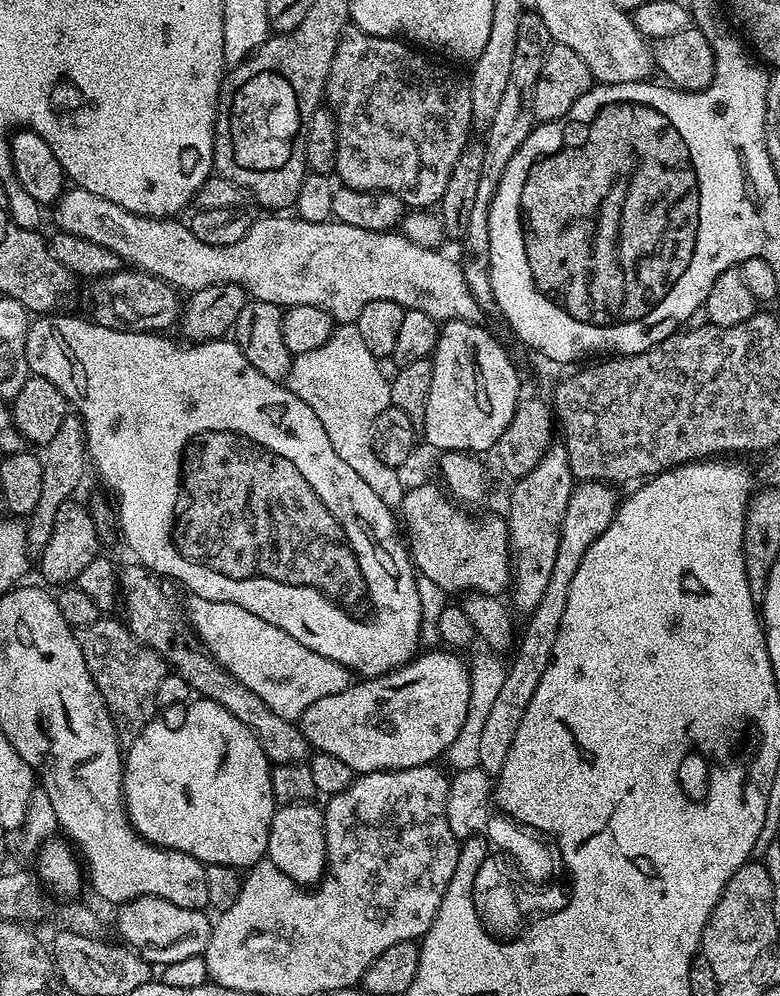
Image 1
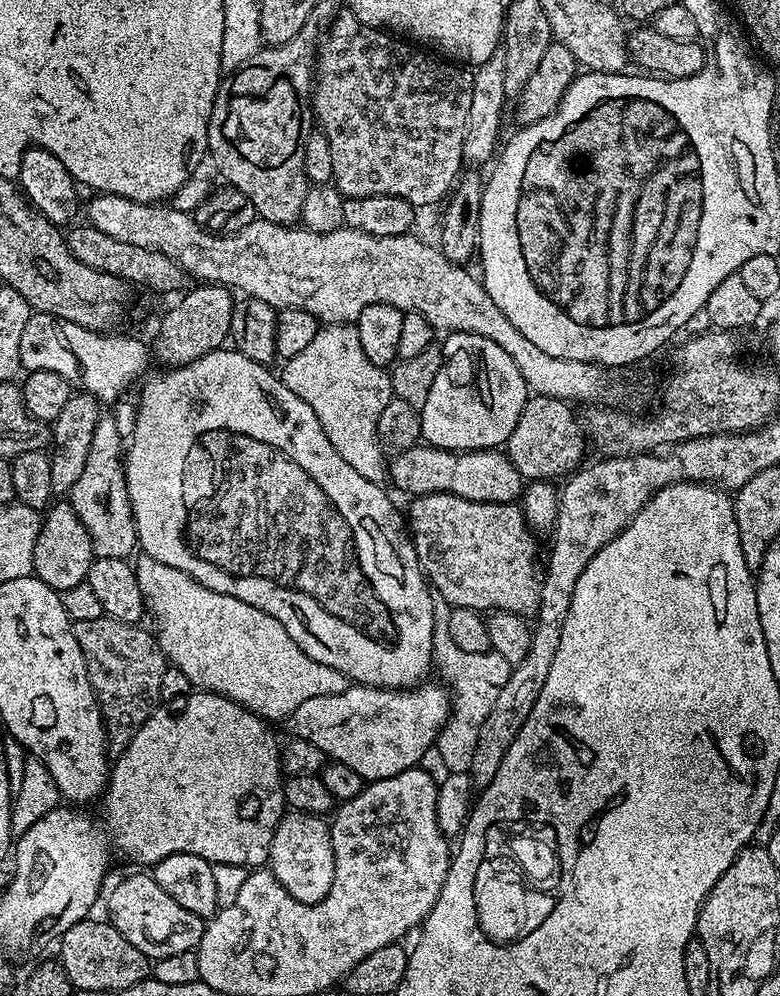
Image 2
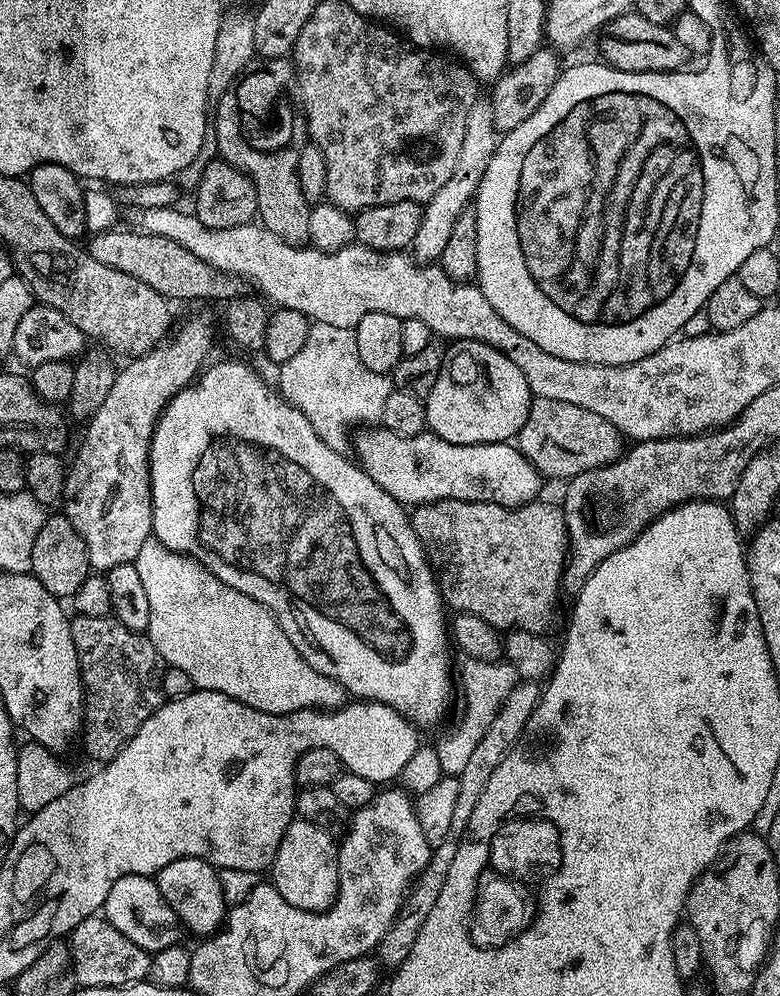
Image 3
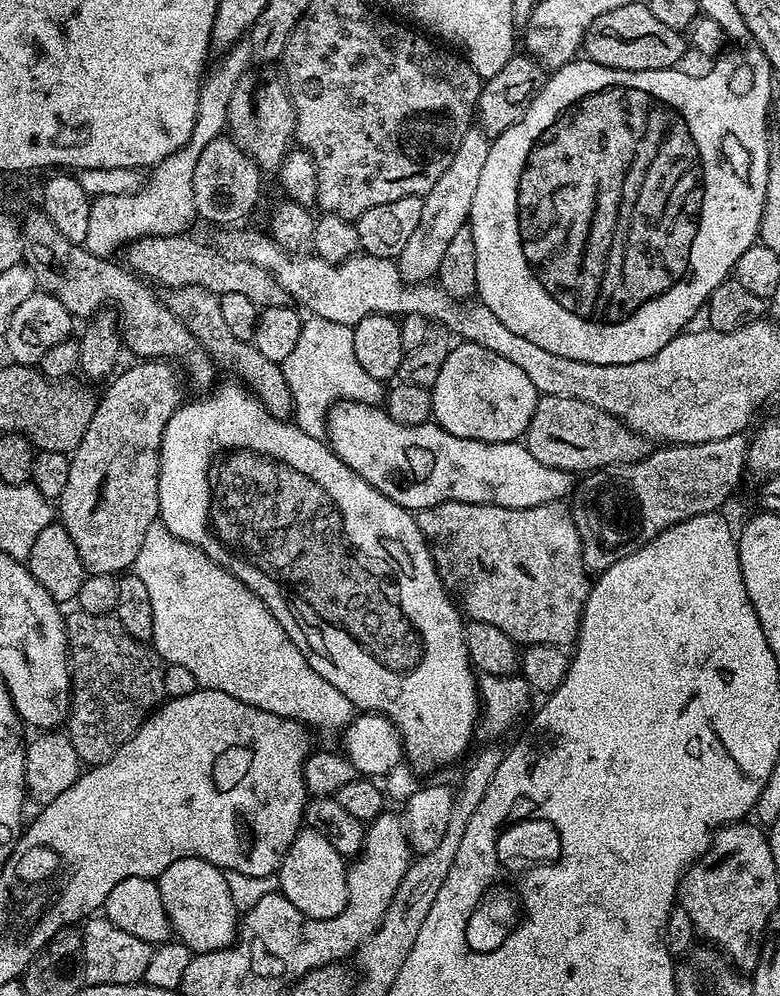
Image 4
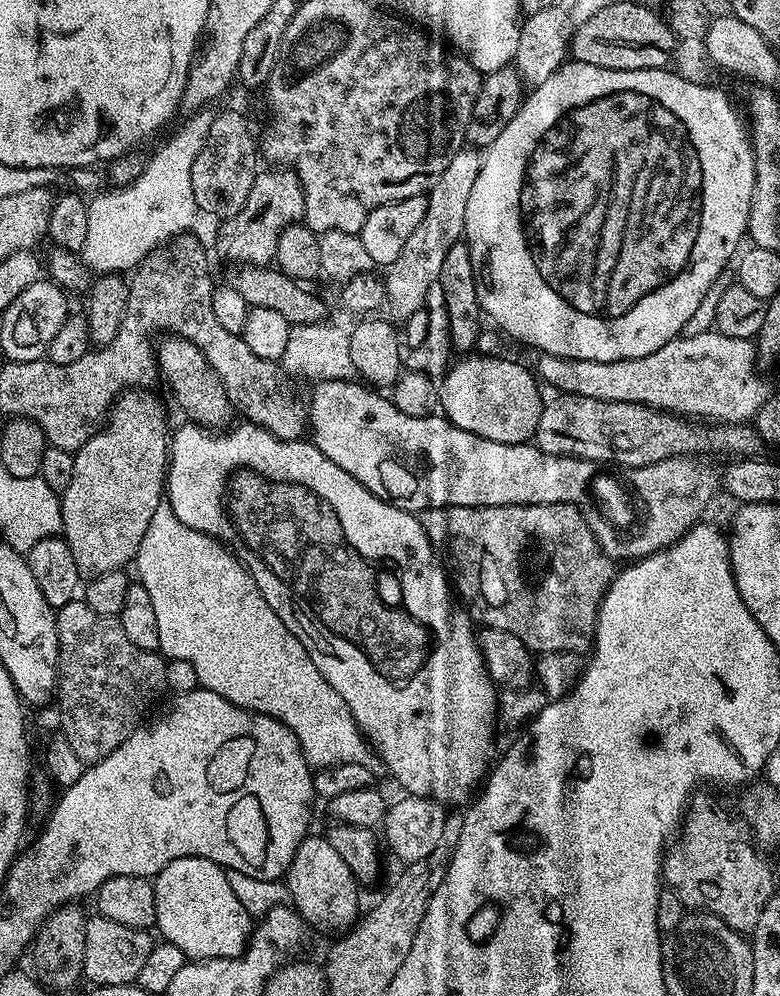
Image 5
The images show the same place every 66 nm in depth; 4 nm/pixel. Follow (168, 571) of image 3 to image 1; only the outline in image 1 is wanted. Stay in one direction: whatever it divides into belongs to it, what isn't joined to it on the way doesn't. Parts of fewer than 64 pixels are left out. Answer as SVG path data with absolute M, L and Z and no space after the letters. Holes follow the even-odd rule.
M192 596L189 601L186 620L192 623L191 631L198 637L201 645L234 679L242 682L246 690L258 694L258 698L262 698L262 702L266 702L266 706L270 706L274 714L293 722L299 721L304 711L318 702L318 698L326 698L349 688L350 673L347 668L330 658L322 658L322 654L314 654L314 650L302 646L298 638L290 638L286 630L278 630L278 626L262 622L258 614L250 614L250 610L242 610L242 606L237 604L207 600L201 596Z

